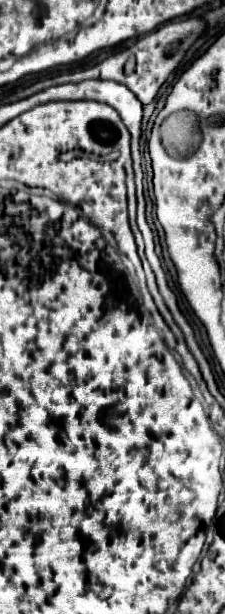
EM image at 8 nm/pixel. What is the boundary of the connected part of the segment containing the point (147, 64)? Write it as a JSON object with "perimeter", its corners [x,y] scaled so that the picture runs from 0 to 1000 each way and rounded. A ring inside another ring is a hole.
{"perimeter":[[[836,28],[836,31],[809,31],[809,34],[729,37],[702,47],[684,47],[676,54],[649,54],[640,60],[604,64],[604,70],[560,86],[533,86],[533,90],[507,86],[480,96],[462,96],[453,103],[436,103],[418,109],[391,109],[373,116],[347,116],[347,119],[258,122],[258,125],[160,132],[124,145],[71,148],[71,155],[133,155],[133,148],[187,148],[187,145],[258,138],[258,135],[356,135],[356,132],[382,132],[382,129],[489,129],[489,132],[560,138],[578,148],[596,148],[596,155],[622,161],[622,168],[658,171],[658,168],[684,164],[702,145],[738,135],[756,119],[800,106],[800,99],[818,96],[827,83],[862,73],[862,67],[889,64],[916,54],[916,44],[924,44],[924,34],[907,28]],[[578,90],[596,93],[596,116],[587,119],[551,119],[551,103],[560,103],[560,96]]]}

